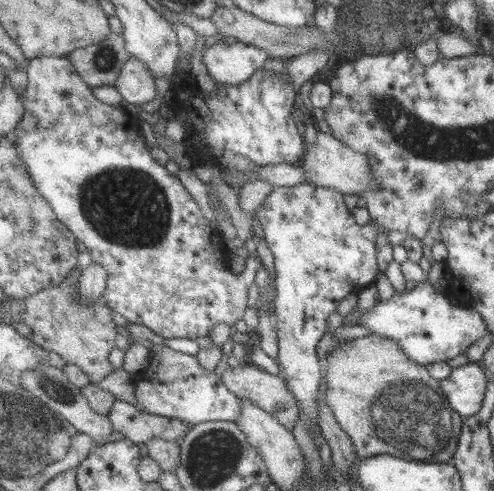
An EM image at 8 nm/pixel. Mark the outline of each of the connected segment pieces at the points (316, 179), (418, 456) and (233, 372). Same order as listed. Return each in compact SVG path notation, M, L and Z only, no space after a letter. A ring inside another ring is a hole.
M319 130L314 144L306 149L301 164L307 172L308 182L336 189L342 194L355 194L360 197L362 191L379 189L379 184L371 176L370 161L364 155L346 147L331 134L324 134Z
M367 335L343 342L328 353L328 390L324 394L337 423L352 439L357 460L376 454L390 454L404 460L452 463L463 427L463 417L449 405L441 384L424 366L412 362L400 345L382 335Z
M249 363L223 372L223 383L237 397L250 399L273 414L289 431L300 419L295 396L281 374L274 375Z

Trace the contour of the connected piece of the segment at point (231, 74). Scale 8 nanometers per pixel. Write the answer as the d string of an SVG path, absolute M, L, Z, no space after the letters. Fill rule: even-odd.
M227 39L203 50L202 62L214 81L236 86L250 80L269 57L265 50Z

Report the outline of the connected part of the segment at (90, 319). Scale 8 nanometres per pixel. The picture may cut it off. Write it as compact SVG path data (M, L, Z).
M67 279L60 286L54 289L46 289L22 302L26 307L26 312L23 316L24 321L33 329L34 336L31 338L38 344L48 350L59 352L68 364L77 365L88 374L92 383L99 383L106 376L110 375L112 364L108 362L108 352L116 346L116 326L110 318L110 305L107 301L101 299L95 304L81 304L79 298L78 282L74 283Z

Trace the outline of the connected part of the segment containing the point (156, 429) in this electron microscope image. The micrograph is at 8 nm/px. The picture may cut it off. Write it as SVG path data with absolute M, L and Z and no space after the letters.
M116 399L107 414L113 432L122 434L125 439L135 443L146 443L159 436L169 441L186 436L192 428L189 424L165 416L142 411L133 404Z

